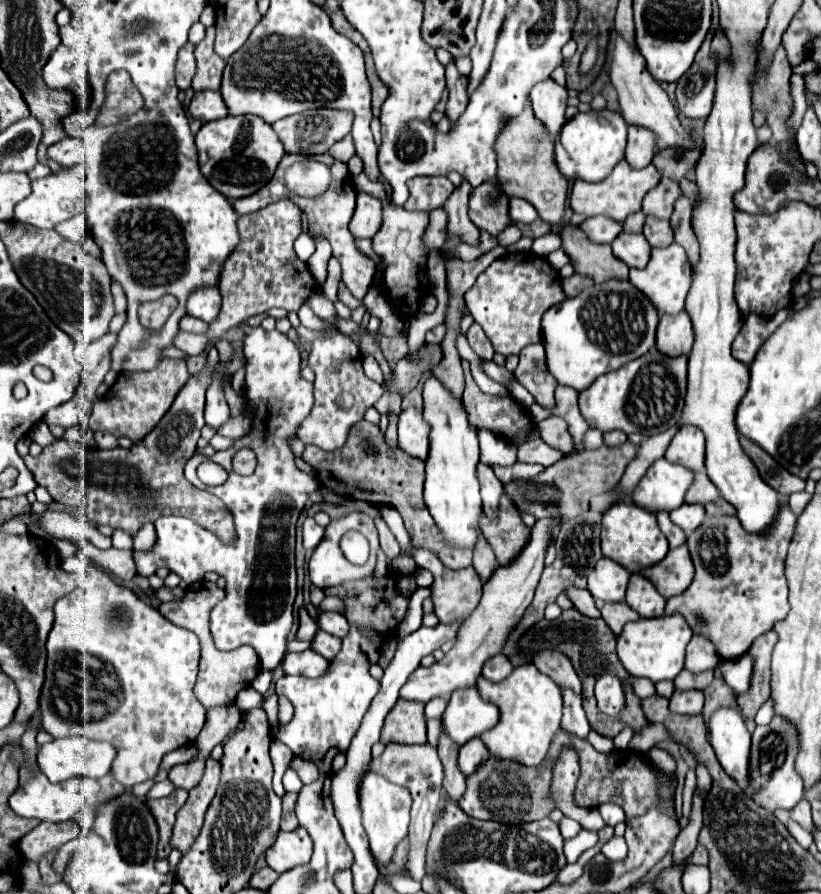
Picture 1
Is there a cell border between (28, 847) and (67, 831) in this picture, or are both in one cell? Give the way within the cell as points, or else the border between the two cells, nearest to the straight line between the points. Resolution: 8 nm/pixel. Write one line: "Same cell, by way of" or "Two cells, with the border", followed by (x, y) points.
Same cell, by way of (45, 841)

